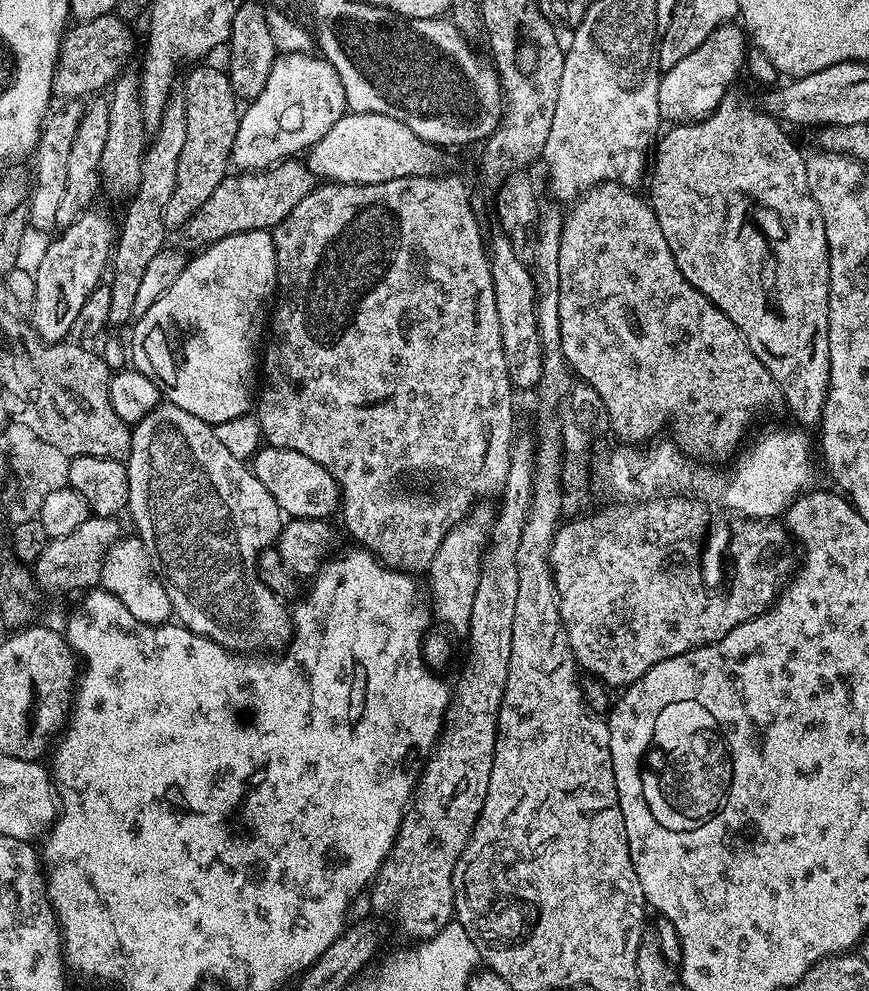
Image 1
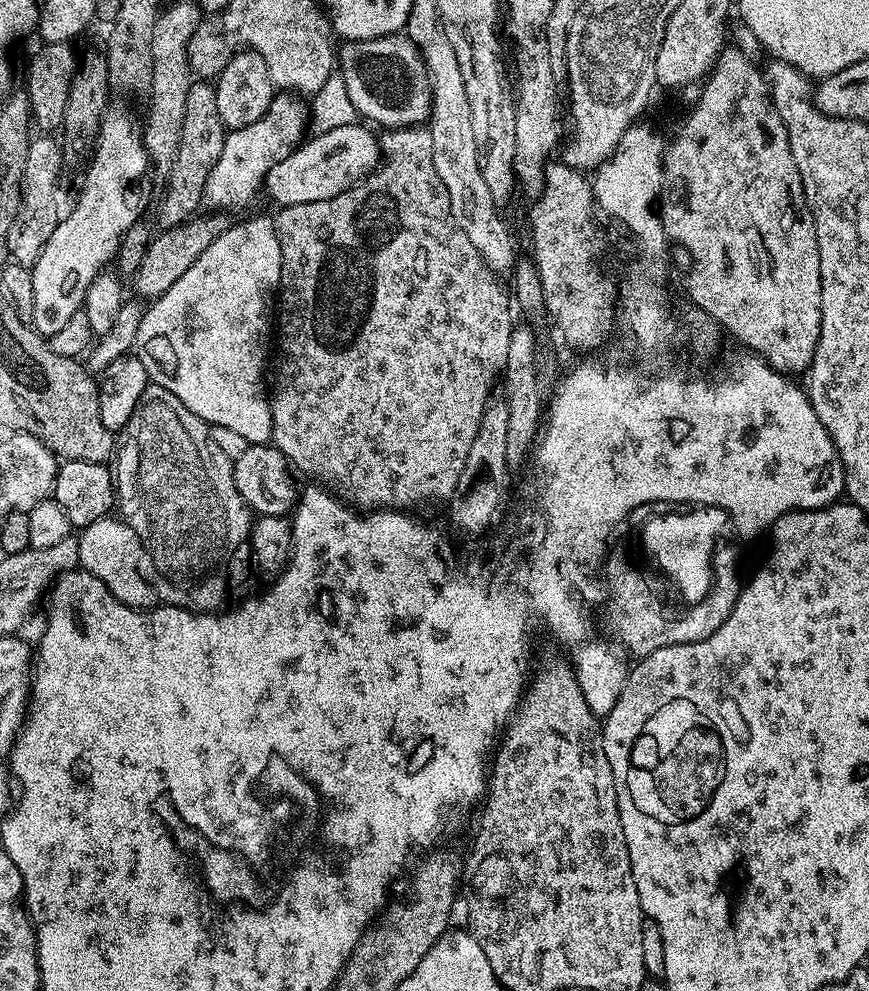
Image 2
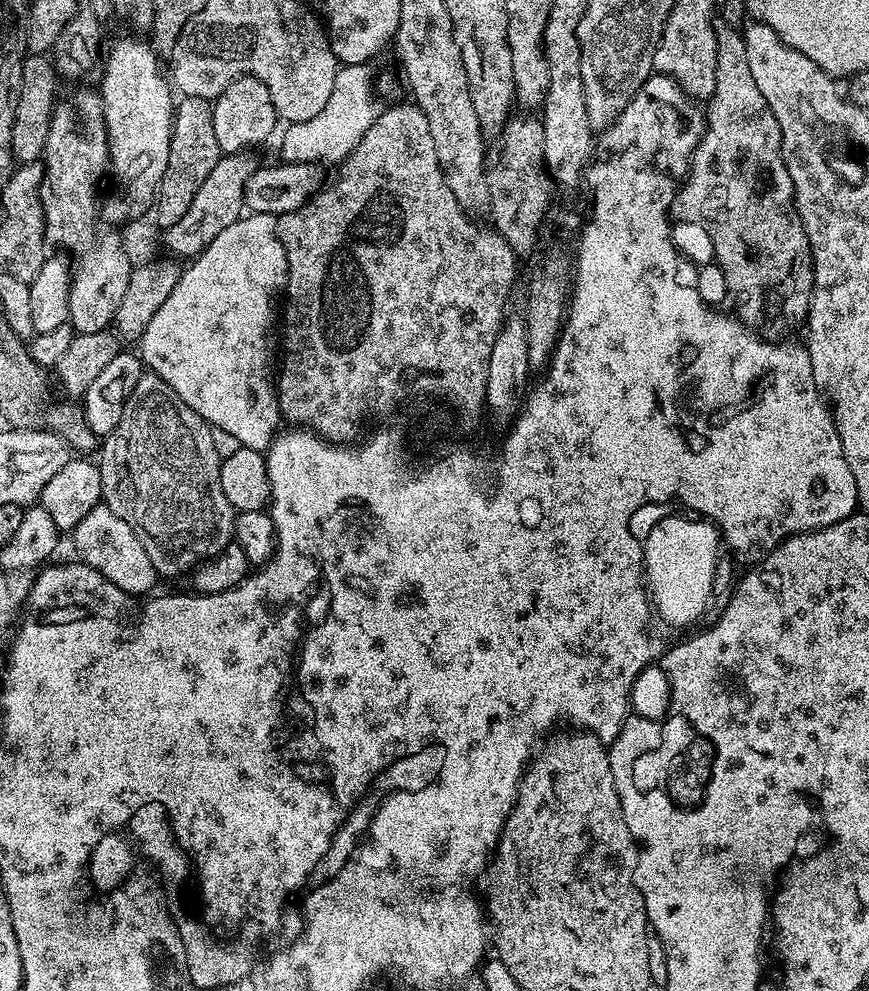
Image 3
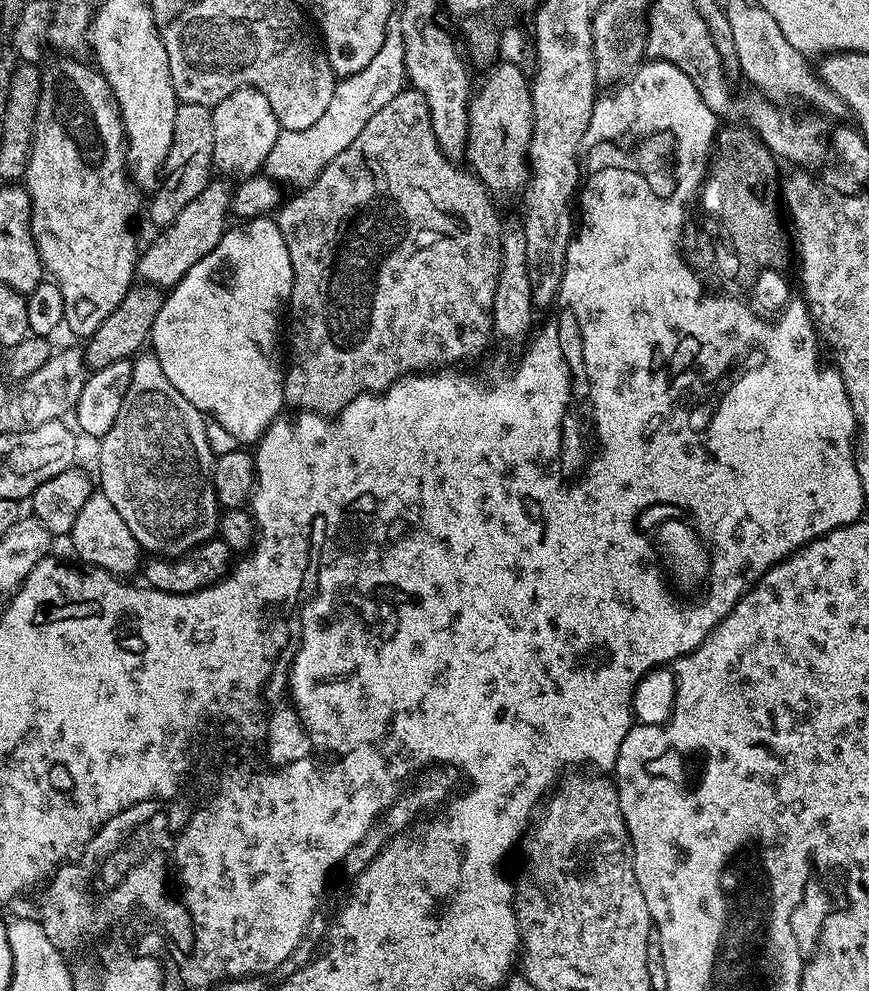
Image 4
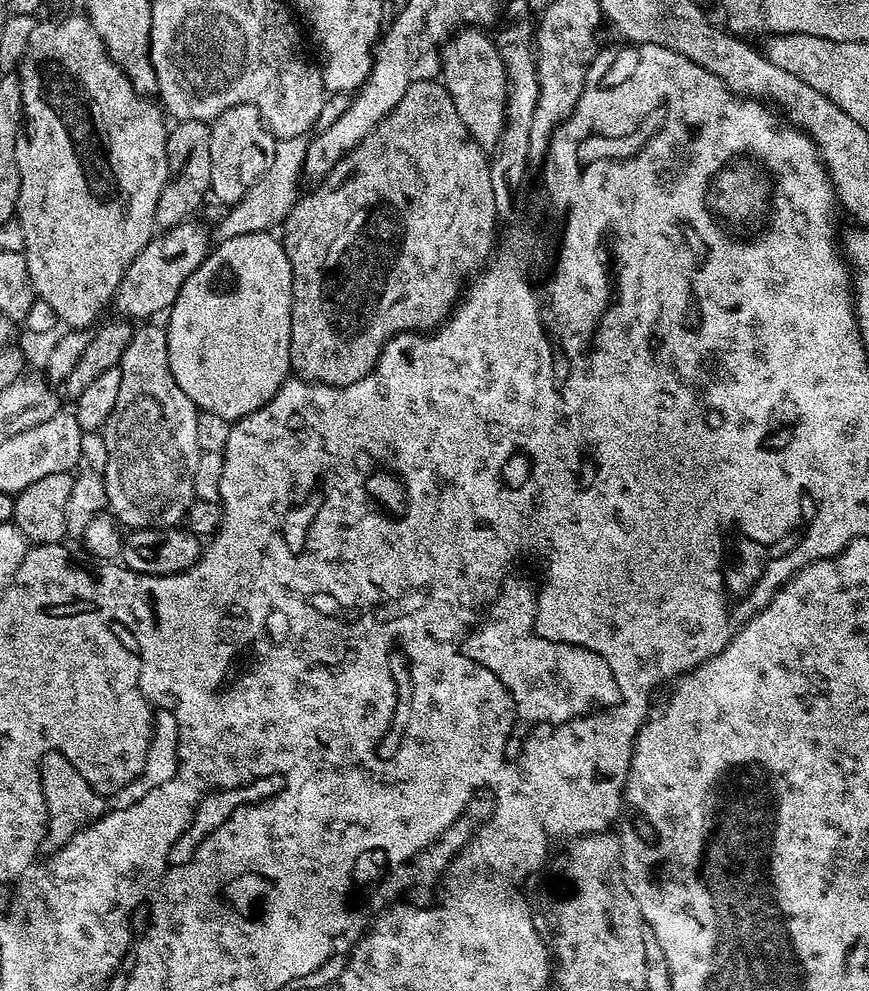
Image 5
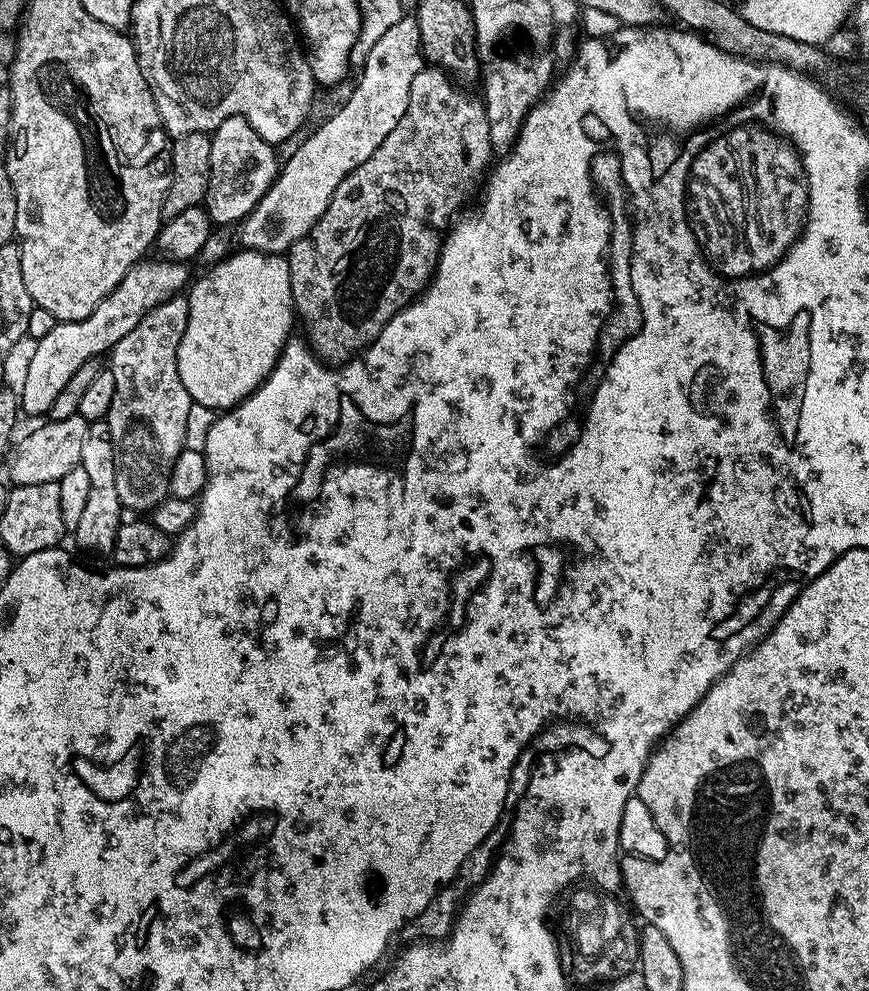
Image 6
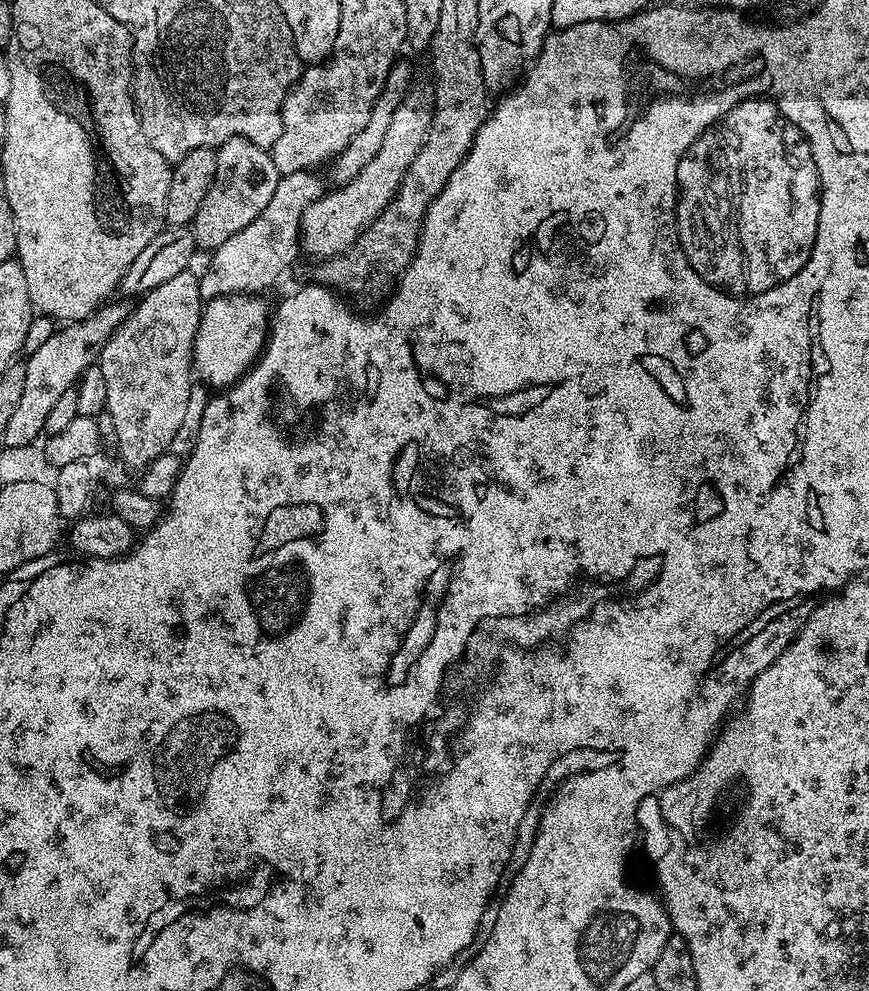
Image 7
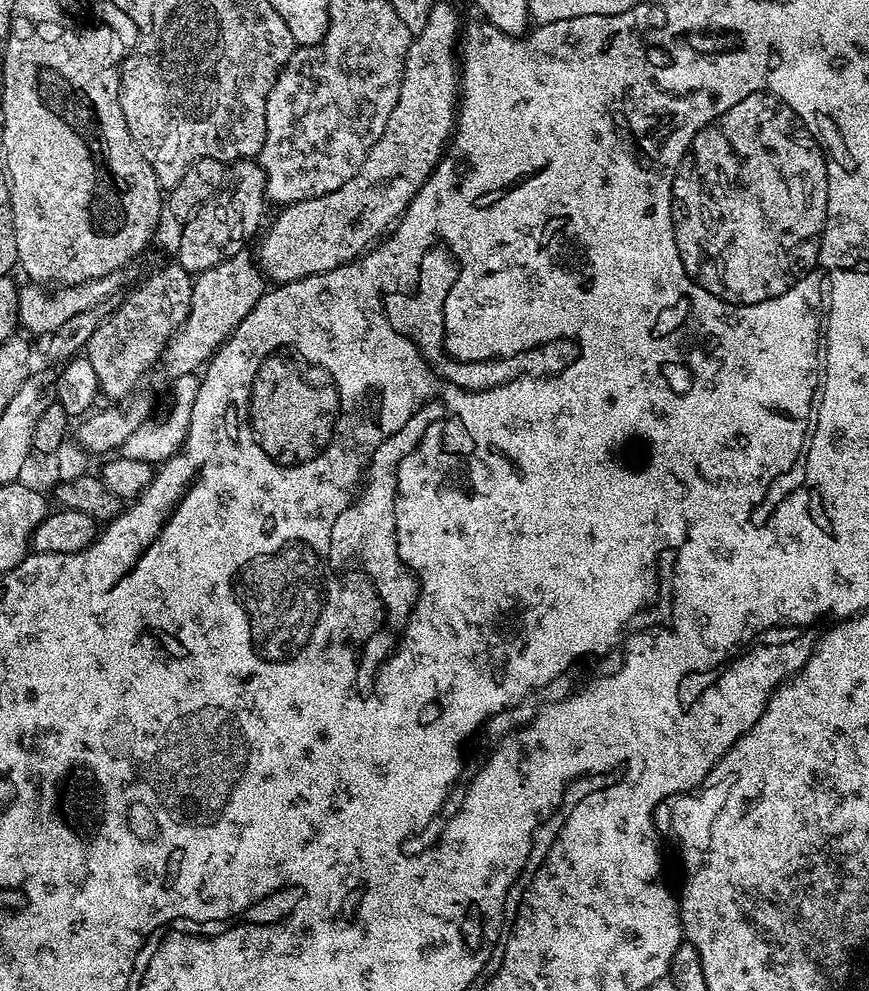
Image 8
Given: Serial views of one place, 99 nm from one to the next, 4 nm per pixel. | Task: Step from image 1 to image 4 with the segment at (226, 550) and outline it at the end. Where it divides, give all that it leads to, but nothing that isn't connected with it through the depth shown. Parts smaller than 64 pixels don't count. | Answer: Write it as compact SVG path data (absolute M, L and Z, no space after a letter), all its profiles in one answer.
M151 350L141 351L132 360L130 386L126 390L126 398L122 398L122 410L118 410L118 418L114 418L114 426L110 426L110 430L102 437L99 444L99 491L104 492L106 498L110 498L110 502L114 502L114 510L118 510L118 514L122 514L122 522L126 522L126 526L130 526L130 534L134 534L134 538L145 553L169 558L180 556L182 553L190 551L195 544L200 544L204 540L211 540L217 535L222 515L222 505L216 499L216 491L212 481L214 457L210 450L210 442L206 442L206 417L203 412L199 412L190 402L186 402L186 398L182 398L182 394L178 394L178 390L174 390L174 386L170 386L170 378L166 378L166 374L162 374L162 362L158 362L155 352Z

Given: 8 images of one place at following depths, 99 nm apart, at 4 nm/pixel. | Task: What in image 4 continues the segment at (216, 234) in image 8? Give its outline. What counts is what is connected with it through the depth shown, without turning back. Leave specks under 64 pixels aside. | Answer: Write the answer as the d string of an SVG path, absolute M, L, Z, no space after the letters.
M239 88L227 95L222 102L213 105L214 154L212 163L217 173L225 177L245 178L255 176L263 169L266 156L270 153L281 130L270 100L257 88Z

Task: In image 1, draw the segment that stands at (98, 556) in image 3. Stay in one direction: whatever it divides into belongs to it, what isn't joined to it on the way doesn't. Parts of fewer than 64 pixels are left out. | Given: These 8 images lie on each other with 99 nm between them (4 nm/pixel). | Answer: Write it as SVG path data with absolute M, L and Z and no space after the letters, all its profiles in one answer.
M135 534L121 535L110 546L110 550L104 555L104 561L100 563L100 584L105 592L114 594L114 598L118 598L118 602L122 602L122 606L126 606L126 610L130 610L130 614L138 618L138 622L166 624L173 619L173 597L154 571L146 546Z

